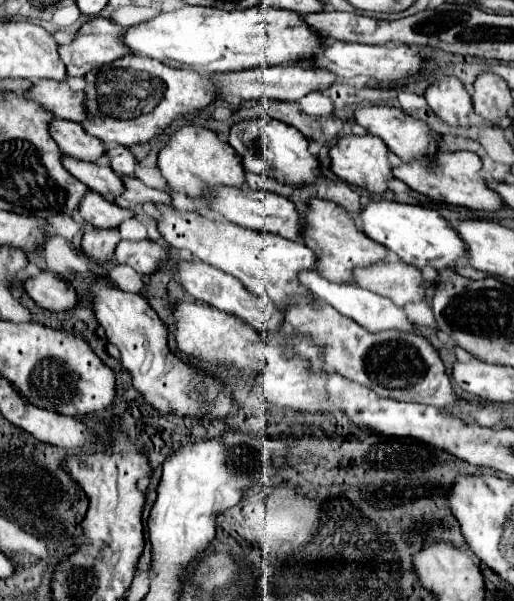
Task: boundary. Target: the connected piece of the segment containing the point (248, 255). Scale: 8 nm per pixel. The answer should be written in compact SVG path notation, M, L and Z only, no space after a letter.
M157 205L159 213L161 213L161 219L157 221L157 227L159 227L159 233L163 235L163 239L175 247L175 249L185 249L189 251L195 259L203 261L203 263L209 263L209 265L215 265L219 269L223 269L225 273L237 277L247 291L259 295L259 297L269 297L275 305L287 305L287 299L291 299L293 295L301 295L301 293L309 293L299 281L297 281L297 275L301 271L309 271L309 269L315 269L315 253L303 245L303 241L289 241L289 239L283 239L279 235L269 235L269 233L259 233L255 229L245 229L245 227L239 227L235 223L223 223L223 221L217 221L217 219L207 219L205 215L193 211L179 211L175 207L169 207L169 205Z

